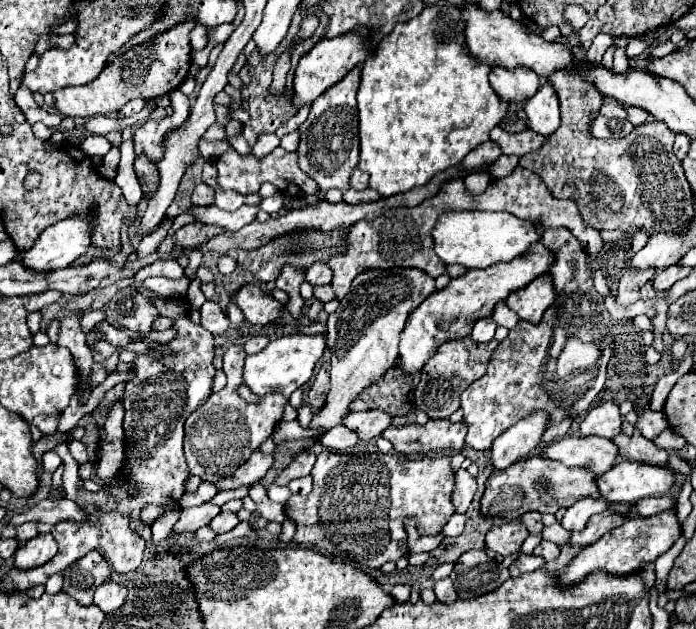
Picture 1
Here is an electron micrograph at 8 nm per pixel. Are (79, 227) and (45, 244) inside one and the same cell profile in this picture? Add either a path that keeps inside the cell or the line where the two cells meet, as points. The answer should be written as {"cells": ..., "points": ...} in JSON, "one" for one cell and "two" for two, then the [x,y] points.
{"cells":"one","points":[[63,238]]}

